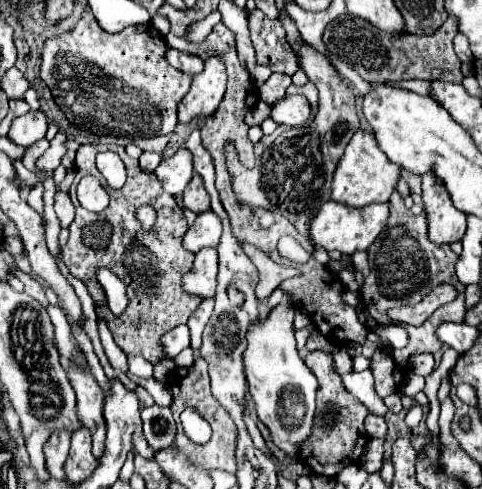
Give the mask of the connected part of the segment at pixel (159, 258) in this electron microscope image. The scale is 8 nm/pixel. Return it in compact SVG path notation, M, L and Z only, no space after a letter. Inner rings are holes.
M86 144L86 146L80 146L80 150L76 152L76 162L74 162L76 178L70 188L70 198L76 206L76 218L70 224L70 240L62 248L62 258L70 274L86 282L90 296L98 304L98 314L108 320L108 328L114 336L114 342L126 354L140 354L148 362L156 364L158 360L164 358L164 352L160 352L160 336L180 324L186 324L200 304L196 296L184 296L184 292L180 292L180 276L184 272L190 272L194 262L194 254L186 252L182 246L182 236L186 234L188 224L174 196L168 196L160 188L160 182L156 180L154 174L142 172L138 166L138 160L130 158L124 146L116 146L116 152L126 164L128 178L120 190L112 190L94 164L96 154L106 148L112 148L112 146ZM88 174L96 176L110 194L110 206L100 214L84 210L76 198L76 184L80 182L80 178ZM142 204L148 204L156 210L156 222L150 230L144 230L136 222L136 208L140 208ZM100 266L110 268L128 284L130 304L120 316L114 316L104 304L104 294L96 280L96 268Z

